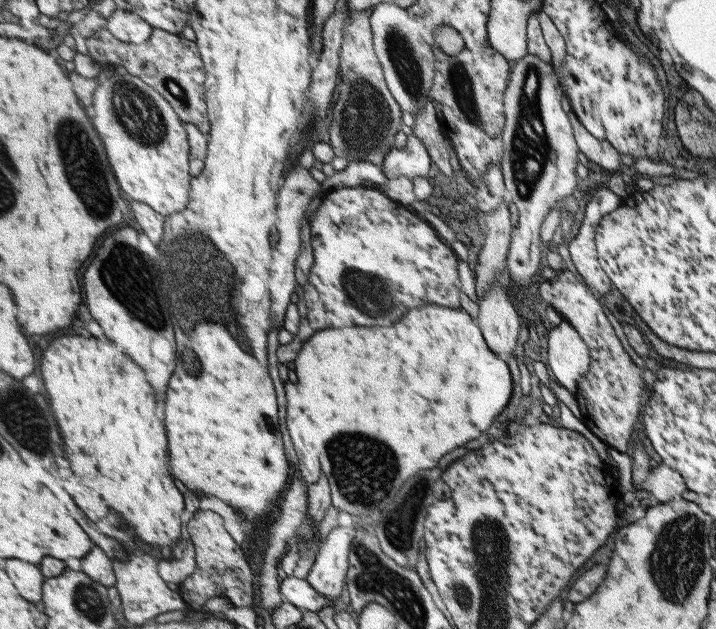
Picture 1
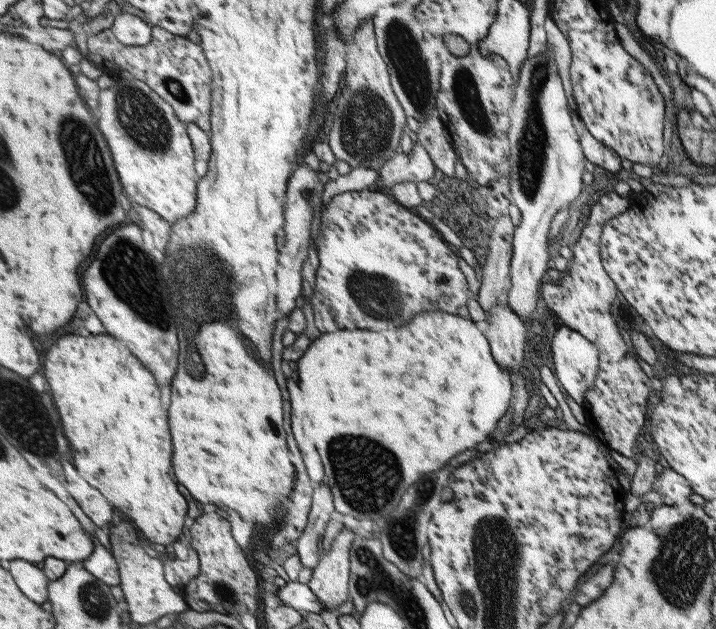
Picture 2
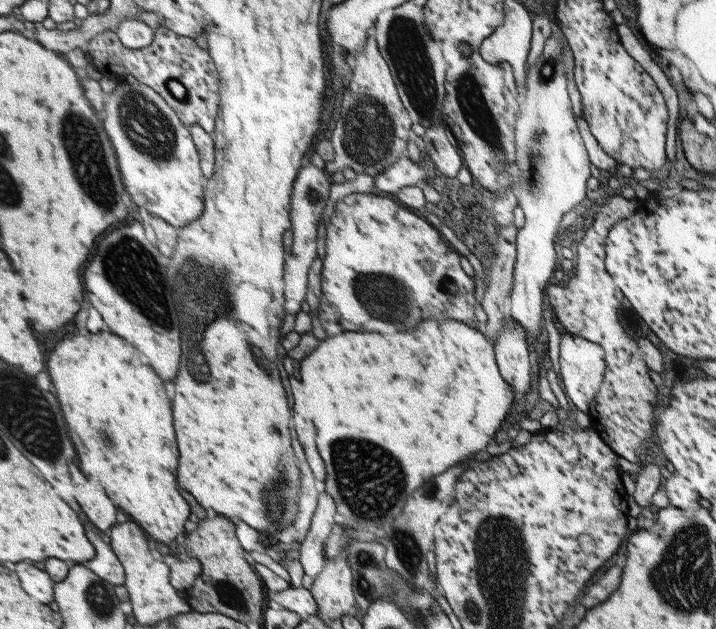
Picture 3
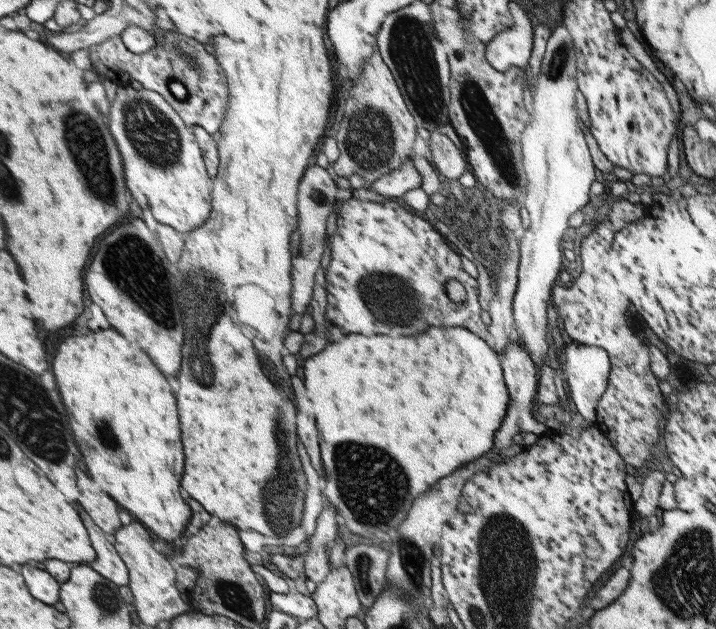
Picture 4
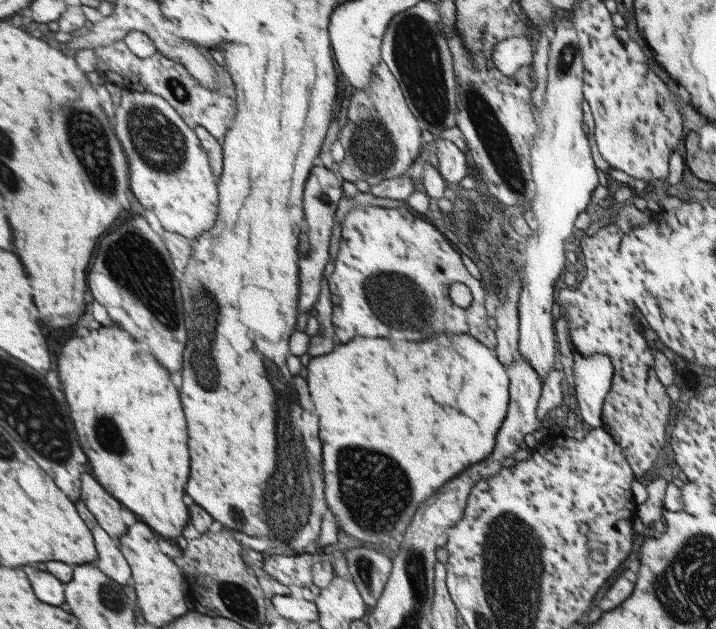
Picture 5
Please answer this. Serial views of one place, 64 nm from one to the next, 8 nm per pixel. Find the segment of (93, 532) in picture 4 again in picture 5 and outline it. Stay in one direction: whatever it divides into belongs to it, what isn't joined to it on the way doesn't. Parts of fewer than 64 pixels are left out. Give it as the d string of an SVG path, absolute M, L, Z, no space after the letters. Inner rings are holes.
M78 502L78 508L82 508L82 516L86 516L86 522L90 524L98 542L99 557L92 563L102 568L102 572L106 572L110 578L118 580L118 584L132 582L132 570L120 552L118 541L100 524L97 516L88 510L86 502Z

